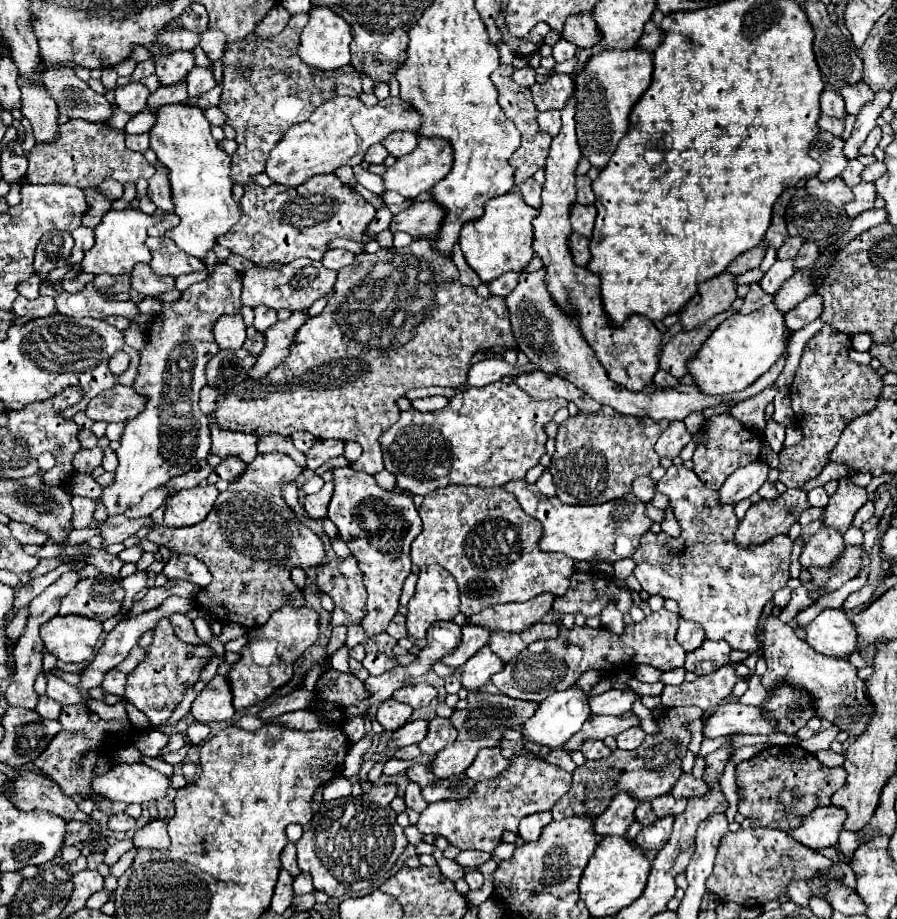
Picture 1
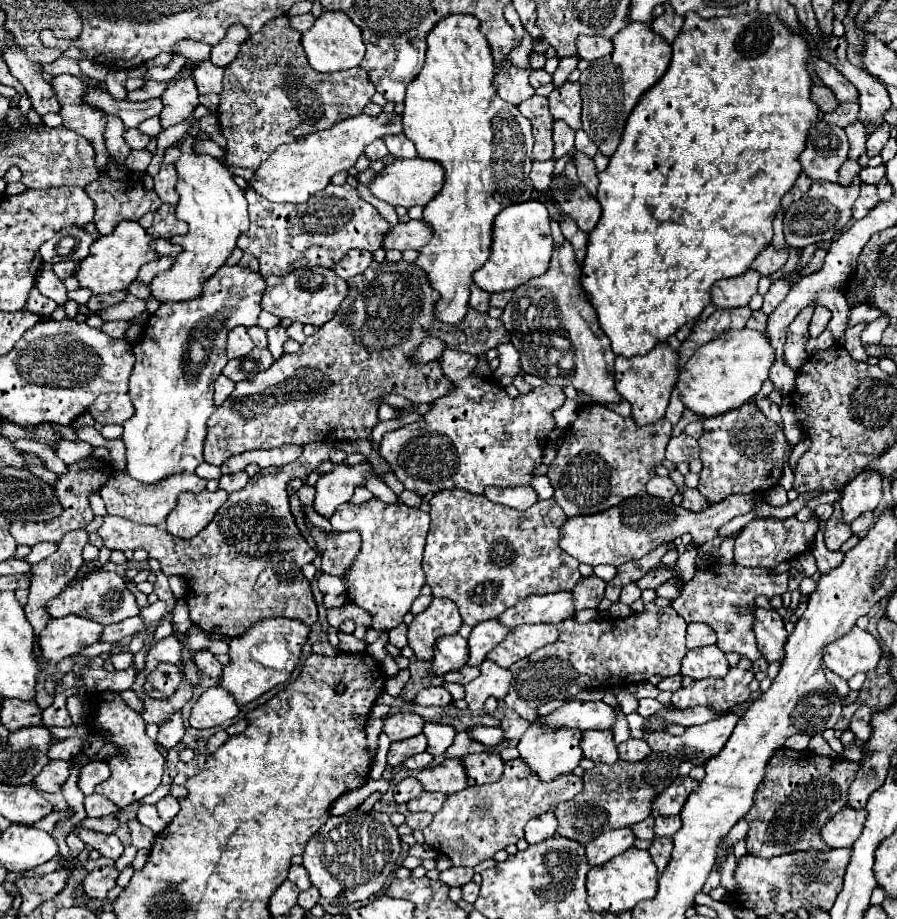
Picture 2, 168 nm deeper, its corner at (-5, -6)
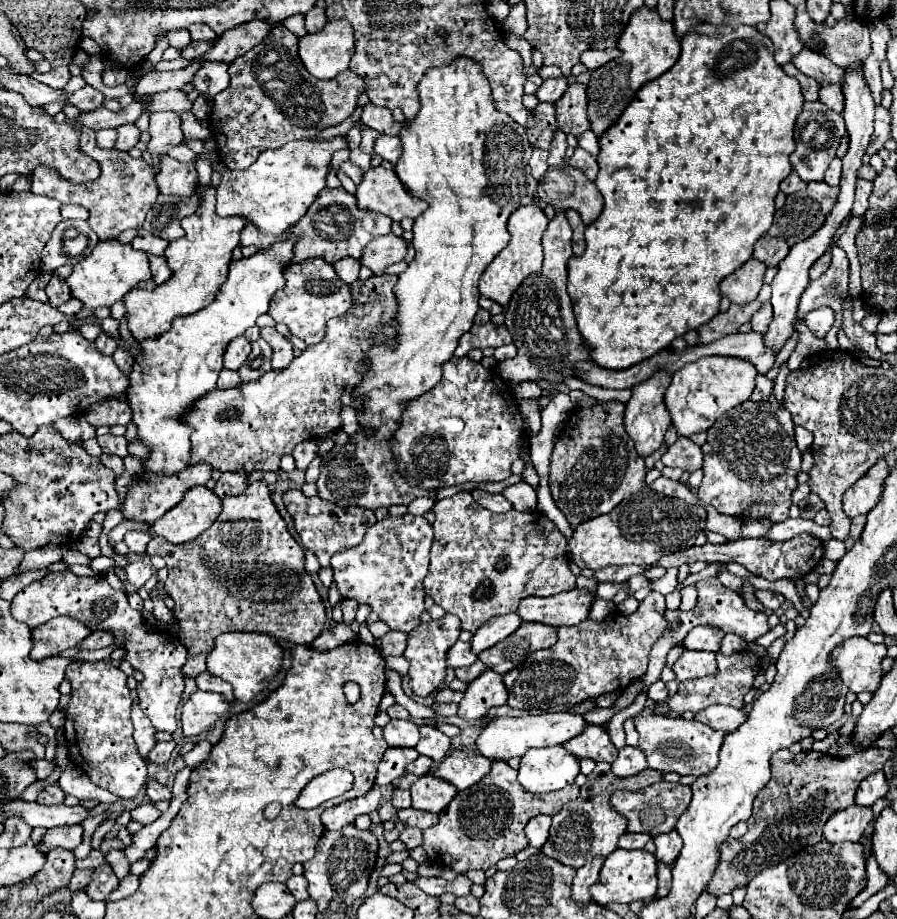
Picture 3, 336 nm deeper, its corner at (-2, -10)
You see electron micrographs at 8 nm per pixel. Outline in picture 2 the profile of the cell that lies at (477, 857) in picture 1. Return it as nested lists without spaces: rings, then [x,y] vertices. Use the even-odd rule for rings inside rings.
[[[451,867],[439,875],[439,879],[449,887],[463,887],[473,879],[475,871],[471,867]]]

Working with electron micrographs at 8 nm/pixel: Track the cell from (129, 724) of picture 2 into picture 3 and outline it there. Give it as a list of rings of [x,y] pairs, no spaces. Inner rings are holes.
[[[74,661],[66,667],[66,679],[72,685],[72,693],[70,703],[64,709],[64,737],[72,761],[82,767],[82,771],[94,785],[108,789],[110,793],[122,799],[134,797],[144,785],[148,771],[144,759],[138,753],[136,741],[132,739],[132,697],[126,685],[126,675],[116,665],[106,661]]]

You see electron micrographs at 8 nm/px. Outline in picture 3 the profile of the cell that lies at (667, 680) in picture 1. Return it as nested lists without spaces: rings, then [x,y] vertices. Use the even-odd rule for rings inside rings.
[[[656,681],[654,685],[650,685],[650,689],[648,689],[648,697],[652,699],[652,701],[666,701],[668,699],[668,689],[666,689],[666,683],[664,681]]]

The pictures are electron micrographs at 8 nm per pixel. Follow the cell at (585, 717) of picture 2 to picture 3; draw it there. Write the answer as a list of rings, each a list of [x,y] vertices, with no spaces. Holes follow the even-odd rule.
[[[542,713],[542,715],[524,715],[524,717],[498,717],[492,719],[490,725],[482,729],[482,733],[476,739],[476,747],[480,755],[492,761],[508,761],[512,757],[522,757],[528,749],[536,747],[550,747],[550,745],[562,745],[566,739],[572,739],[586,727],[586,721],[582,715],[572,713]]]

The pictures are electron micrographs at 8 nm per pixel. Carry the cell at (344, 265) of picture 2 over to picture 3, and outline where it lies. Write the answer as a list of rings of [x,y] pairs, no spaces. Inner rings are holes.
[[[346,257],[346,259],[340,259],[338,263],[334,263],[334,269],[336,269],[336,273],[338,273],[338,277],[340,277],[342,281],[346,281],[348,285],[352,285],[352,283],[358,279],[360,263],[358,263],[356,259]]]

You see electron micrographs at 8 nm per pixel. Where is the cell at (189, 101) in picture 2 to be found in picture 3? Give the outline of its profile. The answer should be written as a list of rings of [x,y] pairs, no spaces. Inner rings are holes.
[[[162,111],[150,115],[150,141],[148,153],[152,155],[152,167],[160,169],[160,157],[168,153],[168,149],[182,143],[180,117],[174,111]]]

